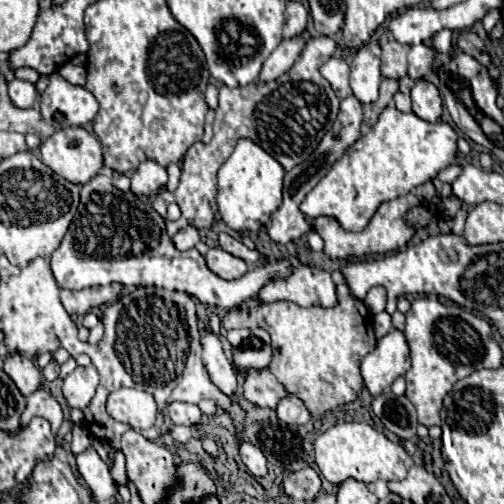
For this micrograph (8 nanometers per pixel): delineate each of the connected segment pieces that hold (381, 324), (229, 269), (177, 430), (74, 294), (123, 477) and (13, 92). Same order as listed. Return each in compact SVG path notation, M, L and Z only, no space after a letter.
M380 312L374 316L374 334L376 338L384 338L388 332L392 330L392 322L390 322L390 316L386 312Z
M210 248L206 254L206 264L216 276L220 276L224 280L236 280L236 278L244 276L248 270L248 264L244 260L230 256L222 248Z
M174 424L170 428L170 434L172 434L172 438L176 442L188 442L192 438L192 430L188 426L178 426L178 424Z
M94 286L86 290L62 290L60 300L70 316L84 316L92 308L110 302L116 296L112 286Z
M121 450L116 452L113 467L110 470L111 476L117 485L126 484L128 481L125 465L125 456Z
M14 78L14 80L8 84L8 96L10 96L10 100L12 100L14 106L18 106L18 108L30 108L30 106L34 104L38 92L36 92L34 84Z

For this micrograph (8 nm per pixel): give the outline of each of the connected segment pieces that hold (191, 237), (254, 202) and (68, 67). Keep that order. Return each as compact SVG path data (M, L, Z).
M186 226L182 230L176 232L176 236L172 236L172 242L178 250L190 250L196 246L196 242L200 240L200 234L194 226Z
M238 140L232 156L218 170L218 212L232 230L258 230L270 222L270 214L282 204L284 168L256 142Z
M66 62L62 68L58 68L58 72L60 72L70 84L84 86L84 82L86 82L86 68L84 68L84 66L74 66L74 64Z

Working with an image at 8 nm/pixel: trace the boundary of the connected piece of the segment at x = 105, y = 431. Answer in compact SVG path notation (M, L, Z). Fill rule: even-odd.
M136 288L134 292L124 294L116 302L108 304L106 310L102 312L104 338L100 340L96 350L86 352L100 374L96 396L88 406L88 410L94 416L94 426L90 426L90 432L96 438L108 440L114 446L118 446L126 426L116 422L106 412L106 398L110 396L112 390L118 390L122 386L132 386L150 392L154 396L158 406L158 422L154 426L162 434L168 432L170 426L170 420L164 410L174 400L198 404L200 400L208 398L214 400L216 406L222 408L224 412L228 412L232 406L232 400L212 384L206 372L194 300L188 294L184 294L182 298L182 294L178 292L164 292L160 298L162 304L154 298L154 308L158 308L154 322L152 322L152 288Z

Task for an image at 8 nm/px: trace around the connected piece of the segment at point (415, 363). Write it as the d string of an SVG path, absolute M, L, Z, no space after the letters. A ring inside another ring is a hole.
M416 298L406 314L404 336L410 346L412 368L406 372L406 398L418 410L418 422L426 428L440 426L440 408L444 396L452 386L482 368L502 366L502 348L494 340L492 328L486 320L466 312L458 304L444 306L436 298Z

